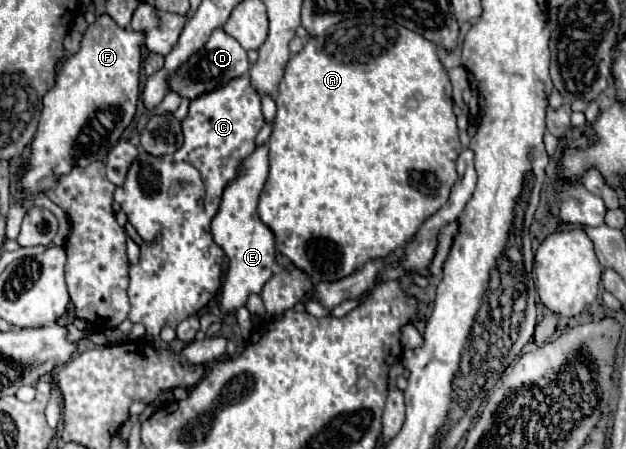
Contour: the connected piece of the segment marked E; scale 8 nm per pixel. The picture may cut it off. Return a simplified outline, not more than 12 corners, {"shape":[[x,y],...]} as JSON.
{"shape":[[268,147],[240,163],[212,219],[228,257],[222,311],[272,277],[276,237],[258,217]]}

